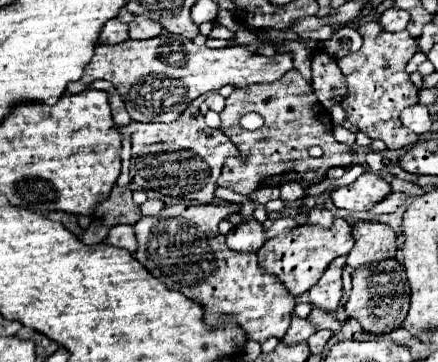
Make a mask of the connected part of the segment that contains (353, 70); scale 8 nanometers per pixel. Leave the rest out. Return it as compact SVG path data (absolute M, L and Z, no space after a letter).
M377 22L359 26L359 32L363 36L363 46L357 52L337 60L337 64L345 76L347 92L349 92L341 100L347 120L351 124L355 124L361 132L365 132L369 138L383 140L387 144L387 148L391 148L391 150L411 146L419 140L419 136L409 132L409 128L405 128L401 124L399 114L403 108L419 102L419 98L417 98L419 90L413 86L413 82L409 80L409 74L405 72L405 64L417 52L417 40L413 36L409 36L407 30L397 32L397 34L383 32Z

